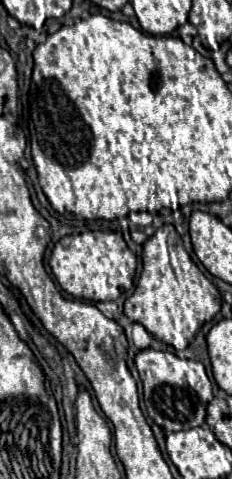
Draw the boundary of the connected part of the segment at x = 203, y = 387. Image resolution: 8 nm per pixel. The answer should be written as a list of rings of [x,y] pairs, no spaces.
[[[152,348],[140,350],[134,360],[140,380],[144,384],[146,412],[164,432],[190,430],[204,424],[206,406],[214,396],[212,396],[212,384],[208,380],[202,362],[178,358],[176,354],[168,354]]]

